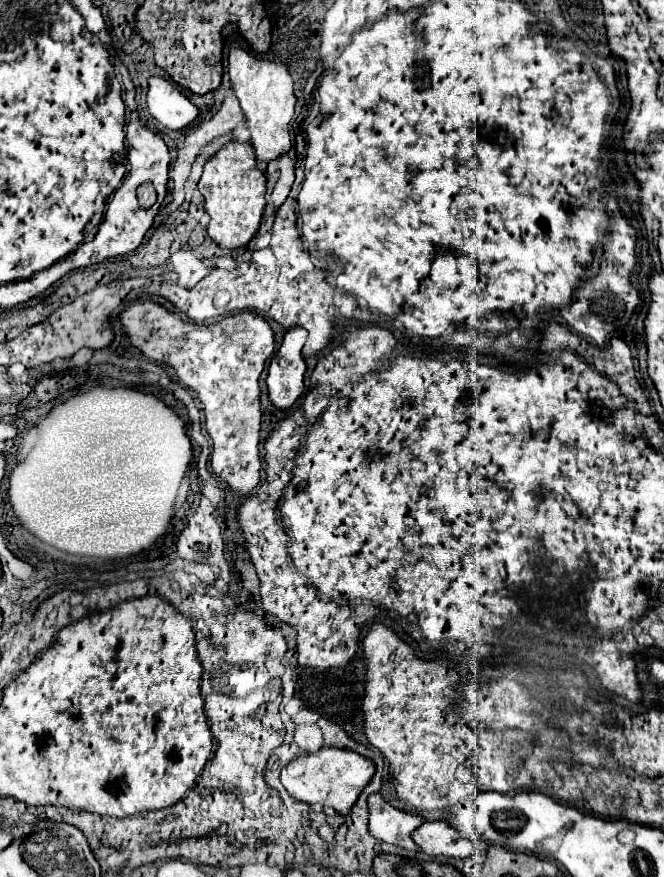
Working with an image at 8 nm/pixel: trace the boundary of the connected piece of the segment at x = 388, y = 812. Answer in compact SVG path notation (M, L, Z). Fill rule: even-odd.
M380 793L368 797L368 827L370 833L384 841L408 851L418 851L418 845L412 841L412 831L424 823L420 815L404 813L388 805Z

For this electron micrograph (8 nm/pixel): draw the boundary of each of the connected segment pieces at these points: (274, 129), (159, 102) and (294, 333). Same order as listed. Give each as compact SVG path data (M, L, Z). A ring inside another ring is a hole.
M232 39L228 47L230 47L228 75L250 129L250 143L256 151L256 159L260 163L270 163L286 155L292 147L290 125L296 111L296 95L294 95L292 77L288 75L288 69L284 63L254 57L250 51L242 47L240 39Z
M150 77L148 83L148 111L164 127L180 131L198 117L198 107L190 103L190 99L180 93L180 89L172 81L164 77Z
M298 325L290 327L284 335L284 343L270 361L270 373L268 373L268 395L270 401L286 409L290 407L300 393L304 391L304 373L306 363L302 357L302 347L306 341L306 331Z

